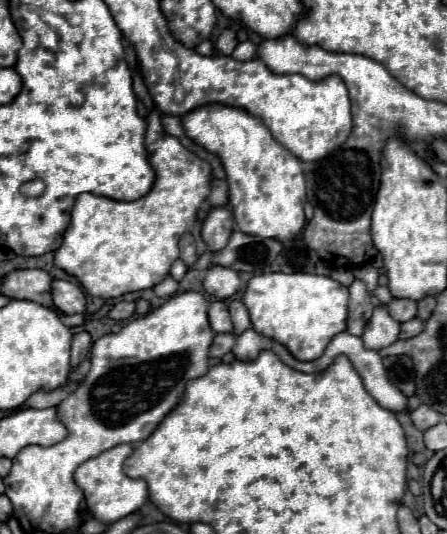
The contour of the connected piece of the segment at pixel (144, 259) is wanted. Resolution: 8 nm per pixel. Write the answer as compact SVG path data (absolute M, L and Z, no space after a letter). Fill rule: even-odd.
M151 113L147 123L149 127L145 135L145 147L149 153L149 163L157 173L153 189L135 201L115 201L93 193L81 193L71 211L71 225L63 237L63 243L55 251L55 265L77 277L93 297L121 297L131 291L155 287L161 279L165 279L169 275L171 263L179 257L181 235L197 221L199 205L211 191L211 165L201 161L195 153L187 151L177 137L167 135L159 123L157 113Z

